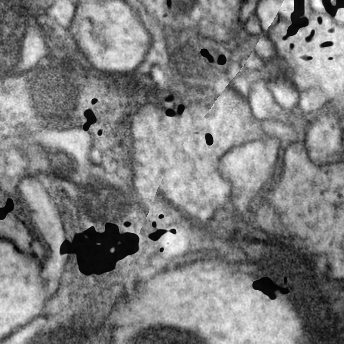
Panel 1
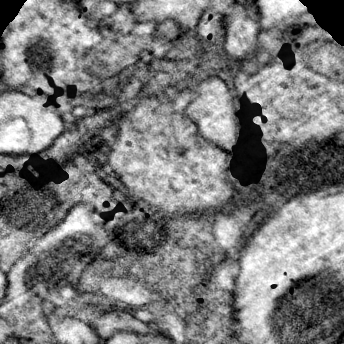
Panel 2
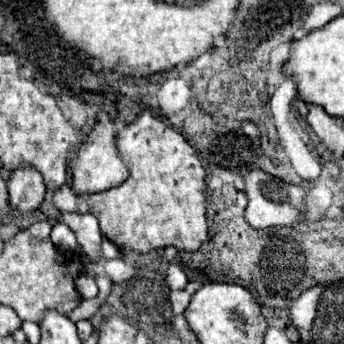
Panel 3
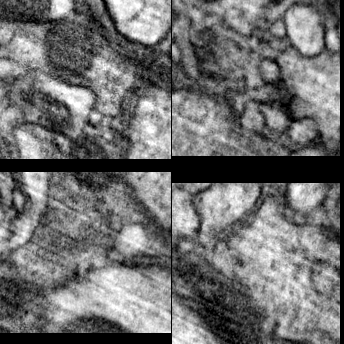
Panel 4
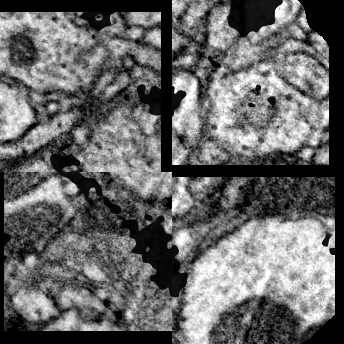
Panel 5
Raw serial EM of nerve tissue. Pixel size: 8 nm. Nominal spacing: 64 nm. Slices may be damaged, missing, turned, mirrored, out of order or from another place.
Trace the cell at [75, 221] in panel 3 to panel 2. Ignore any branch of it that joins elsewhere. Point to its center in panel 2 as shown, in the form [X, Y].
[159, 65]

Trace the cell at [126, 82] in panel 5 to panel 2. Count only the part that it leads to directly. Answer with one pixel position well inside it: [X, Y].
[132, 89]

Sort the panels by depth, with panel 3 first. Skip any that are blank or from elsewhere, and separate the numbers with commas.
3, 1, 4, 2, 5

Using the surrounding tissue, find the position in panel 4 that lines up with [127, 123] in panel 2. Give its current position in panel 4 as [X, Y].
[182, 97]

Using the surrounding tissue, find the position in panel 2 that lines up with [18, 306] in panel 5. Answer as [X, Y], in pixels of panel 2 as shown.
[63, 341]

